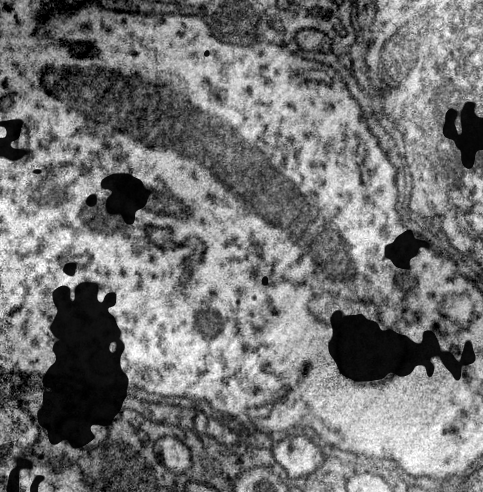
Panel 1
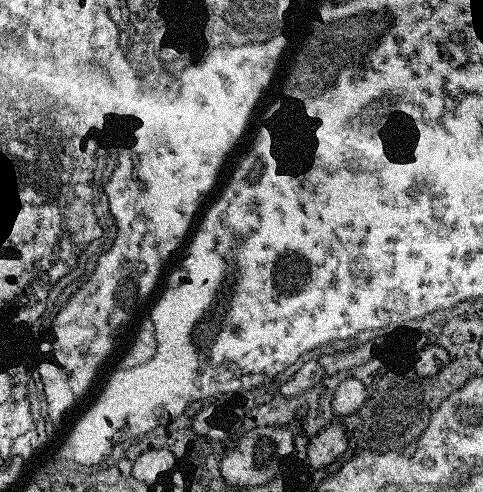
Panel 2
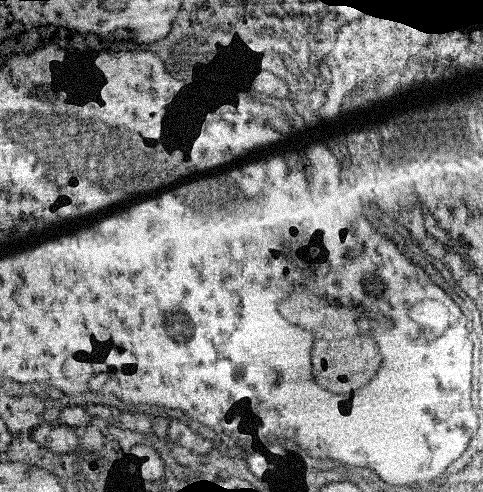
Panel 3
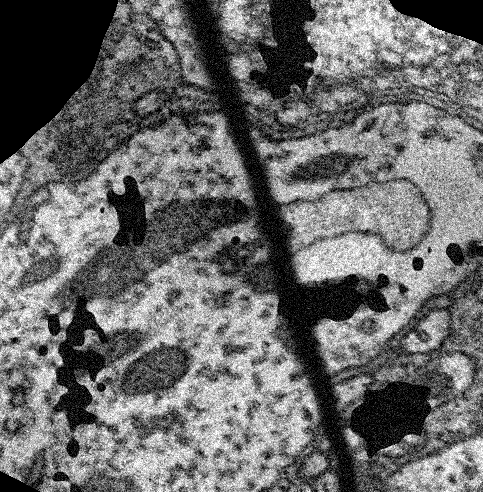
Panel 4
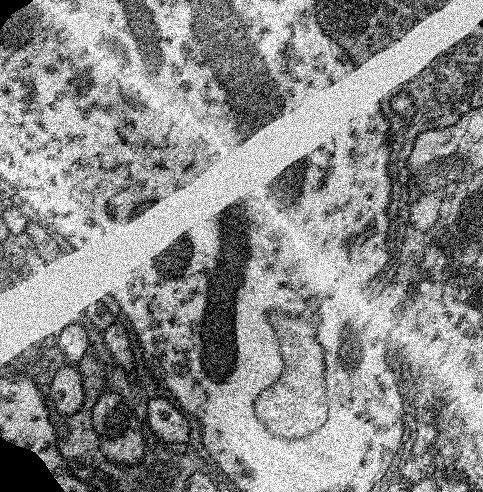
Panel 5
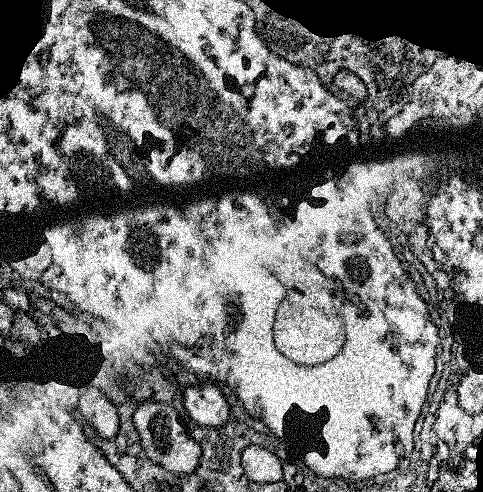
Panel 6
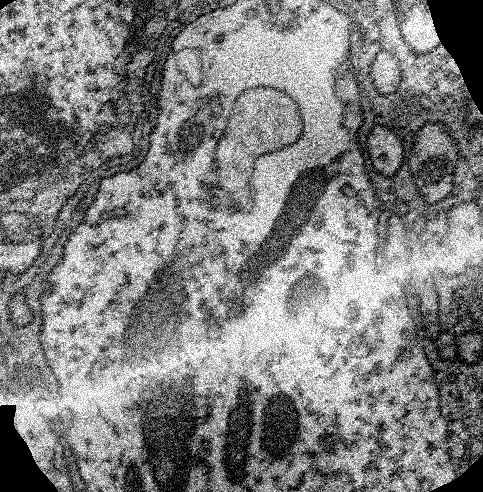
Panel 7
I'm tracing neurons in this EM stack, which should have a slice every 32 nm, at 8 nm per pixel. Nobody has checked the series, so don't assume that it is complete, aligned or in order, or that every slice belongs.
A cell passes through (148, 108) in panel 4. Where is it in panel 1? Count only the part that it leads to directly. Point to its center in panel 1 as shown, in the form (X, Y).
(309, 40)

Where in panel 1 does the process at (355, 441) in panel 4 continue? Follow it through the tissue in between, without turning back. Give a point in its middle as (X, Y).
(176, 456)

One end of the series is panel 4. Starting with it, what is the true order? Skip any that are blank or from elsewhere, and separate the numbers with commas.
4, 5, 7, 2, 6, 3, 1

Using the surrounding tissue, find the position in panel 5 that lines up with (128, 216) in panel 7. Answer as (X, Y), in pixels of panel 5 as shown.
(352, 240)

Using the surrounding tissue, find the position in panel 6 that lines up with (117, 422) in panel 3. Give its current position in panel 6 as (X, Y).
(57, 323)

